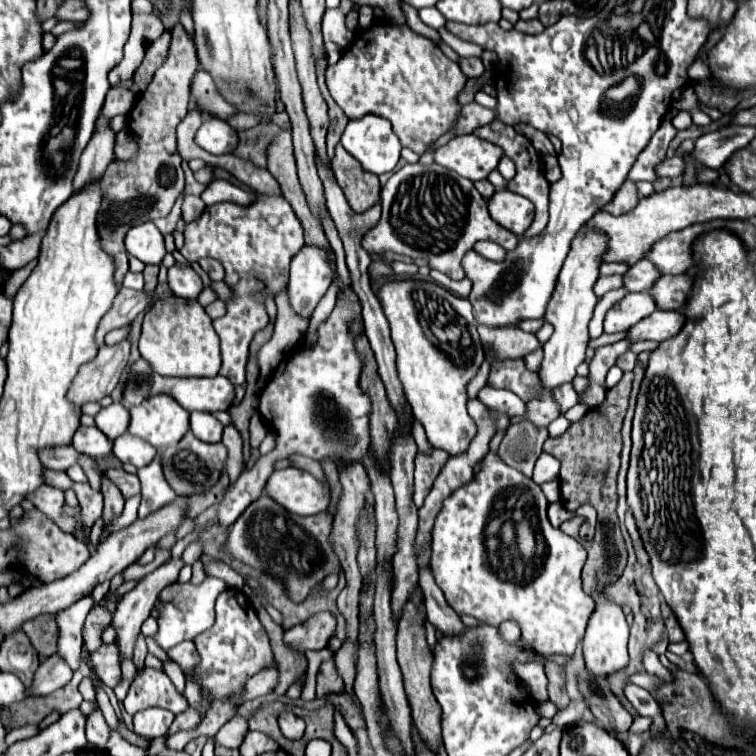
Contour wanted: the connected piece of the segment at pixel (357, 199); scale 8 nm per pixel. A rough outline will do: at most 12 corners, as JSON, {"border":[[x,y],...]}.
{"border":[[335,147],[331,169],[353,211],[379,201],[377,175]]}

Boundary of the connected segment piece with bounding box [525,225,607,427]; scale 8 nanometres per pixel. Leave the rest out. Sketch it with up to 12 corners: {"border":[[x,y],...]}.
{"border":[[605,235],[573,239],[543,319],[555,327],[543,345],[543,393],[527,421],[559,417],[553,387],[585,361],[587,325],[597,305]]}

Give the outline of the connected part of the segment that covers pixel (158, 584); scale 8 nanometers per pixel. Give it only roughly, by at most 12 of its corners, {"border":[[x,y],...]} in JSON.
{"border":[[181,557],[167,559],[121,597],[113,615],[119,649],[135,639],[157,593],[177,581]]}

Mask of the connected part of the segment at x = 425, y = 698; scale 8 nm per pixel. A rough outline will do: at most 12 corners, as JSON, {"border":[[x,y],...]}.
{"border":[[421,589],[397,621],[397,661],[411,717],[433,751],[441,705],[429,683]]}

